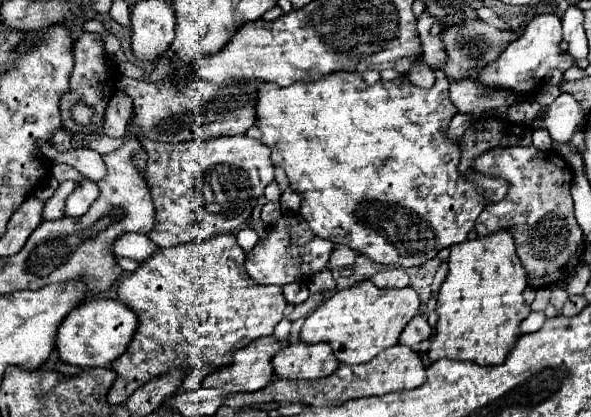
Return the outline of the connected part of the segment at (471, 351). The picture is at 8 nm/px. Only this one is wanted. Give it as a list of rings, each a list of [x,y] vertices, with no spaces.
[[[497,230],[483,238],[465,240],[449,248],[449,272],[437,294],[437,334],[431,342],[429,358],[471,360],[481,366],[501,364],[513,348],[519,322],[529,316],[523,300],[527,274],[515,252],[511,230]]]

